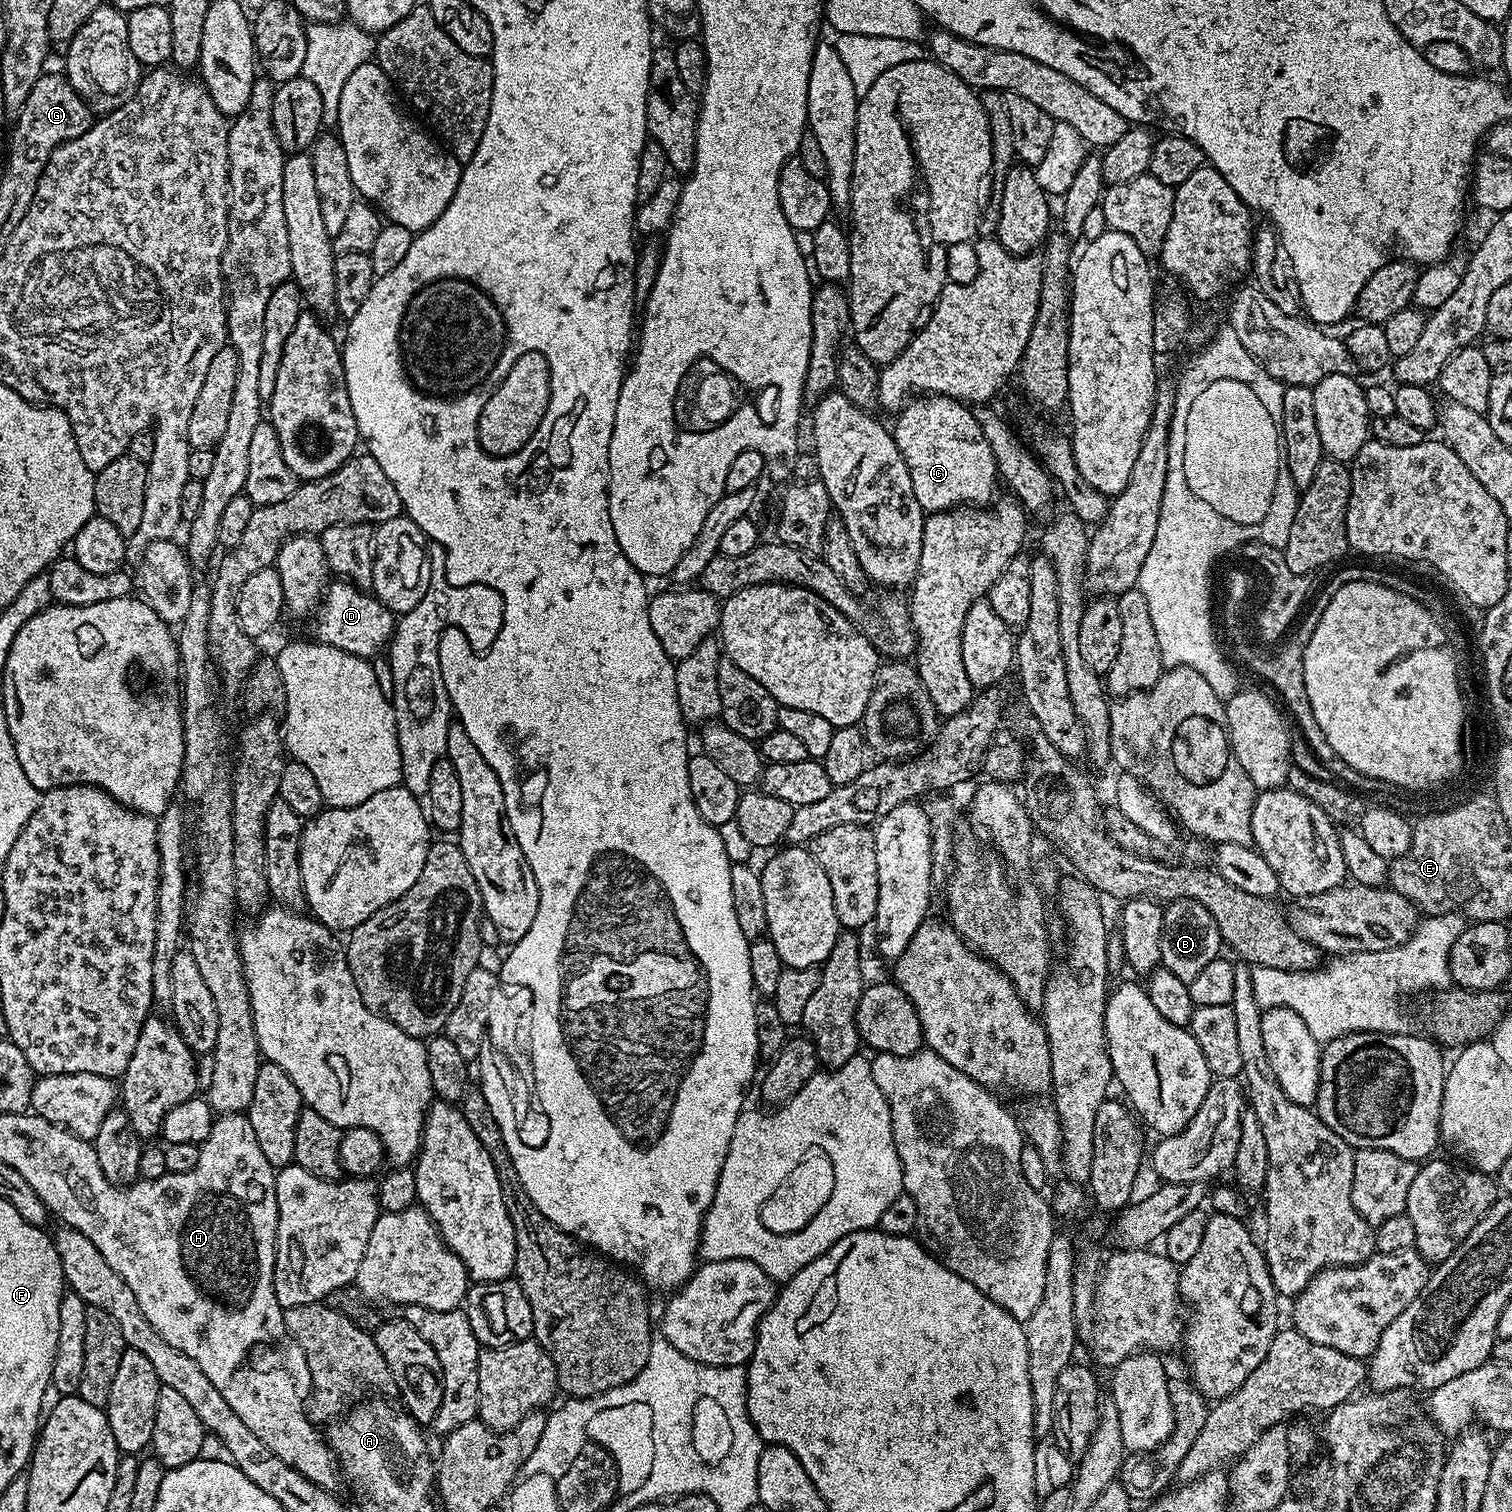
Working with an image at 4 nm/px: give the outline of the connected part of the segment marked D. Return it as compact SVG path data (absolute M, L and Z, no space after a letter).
M340 578L329 583L324 599L314 613L315 639L338 650L346 650L355 656L375 657L387 649L396 630L397 617L371 591L357 588L355 584Z

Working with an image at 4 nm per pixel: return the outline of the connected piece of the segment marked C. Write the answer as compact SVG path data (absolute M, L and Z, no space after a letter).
M924 394L905 403L897 416L892 437L925 513L951 511L962 505L984 506L993 499L998 484L995 456L971 407L948 396Z

